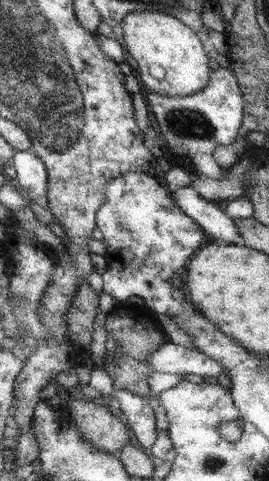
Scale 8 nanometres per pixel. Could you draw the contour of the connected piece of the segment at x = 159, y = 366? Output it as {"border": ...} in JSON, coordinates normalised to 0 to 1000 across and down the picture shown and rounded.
{"border":[[[610,715],[580,732],[558,734],[546,753],[580,773],[621,773],[625,778],[717,778],[740,782],[851,782],[851,769],[810,755],[796,744],[732,726],[684,723],[662,715]]]}

